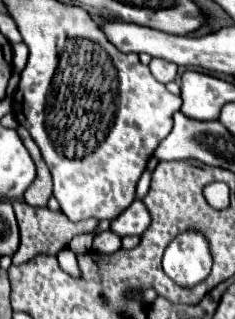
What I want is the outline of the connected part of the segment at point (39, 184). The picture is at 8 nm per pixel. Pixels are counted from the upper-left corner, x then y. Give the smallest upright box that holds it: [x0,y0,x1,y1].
[16,127,52,207]

